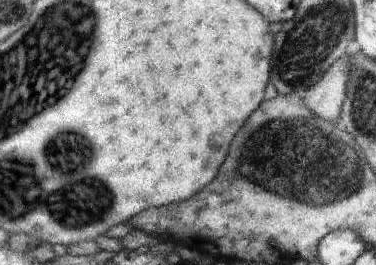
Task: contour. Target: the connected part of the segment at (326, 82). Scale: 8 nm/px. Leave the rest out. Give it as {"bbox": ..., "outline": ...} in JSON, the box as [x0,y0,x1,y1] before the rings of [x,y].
{"bbox":[303,58,348,122],"outline":[[[346,58],[332,64],[332,68],[303,94],[305,105],[328,122],[338,122],[346,94],[348,66]]]}

